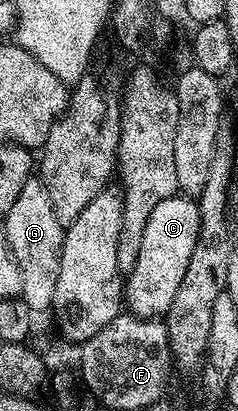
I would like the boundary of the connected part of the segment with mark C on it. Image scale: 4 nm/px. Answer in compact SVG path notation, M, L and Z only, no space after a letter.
M176 194L165 198L165 202L157 202L153 214L149 214L149 223L145 225L137 262L125 276L125 304L130 315L145 320L166 317L169 306L173 306L173 297L181 287L181 278L185 278L200 230L201 214L192 197Z

